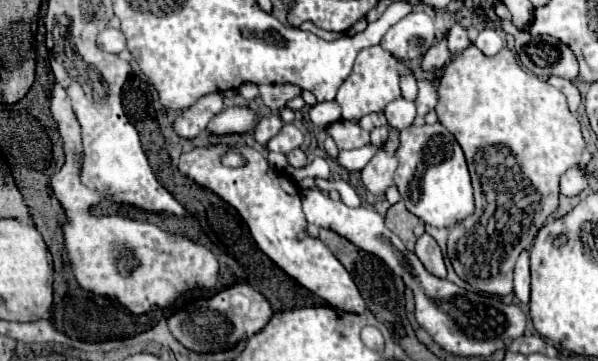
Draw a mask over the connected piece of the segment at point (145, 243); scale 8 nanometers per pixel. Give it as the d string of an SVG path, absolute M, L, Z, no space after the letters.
M58 82L50 93L50 114L60 130L66 154L66 162L50 178L50 186L68 216L64 242L78 284L94 294L116 298L132 314L144 314L152 306L166 308L180 296L212 290L218 278L218 262L208 248L194 244L188 238L168 234L150 222L90 214L90 208L102 200L102 194L80 184L80 124L72 112L66 90Z

